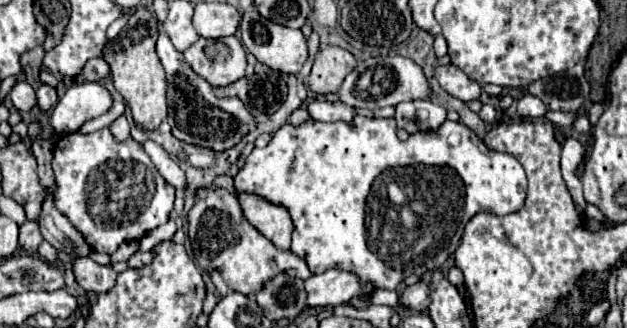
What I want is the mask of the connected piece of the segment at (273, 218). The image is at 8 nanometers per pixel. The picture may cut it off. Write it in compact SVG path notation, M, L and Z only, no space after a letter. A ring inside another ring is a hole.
M242 193L238 195L240 207L244 217L262 233L268 241L272 241L278 249L290 249L290 235L292 235L292 219L288 211L280 205L272 205L258 195Z

